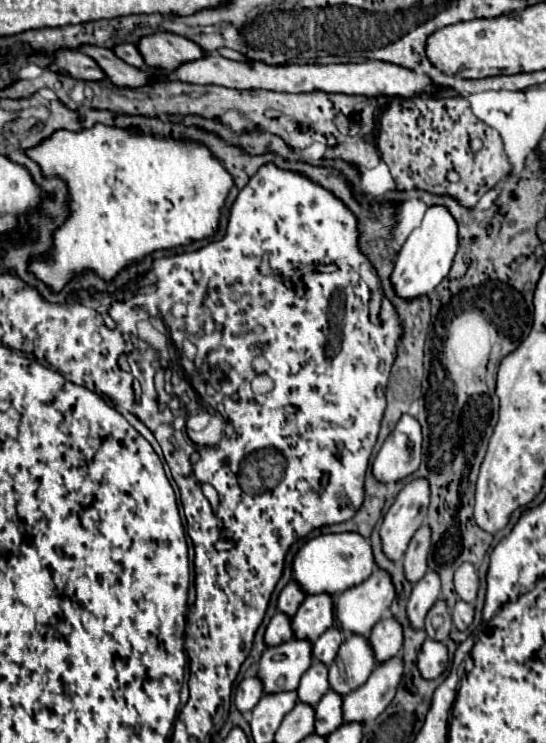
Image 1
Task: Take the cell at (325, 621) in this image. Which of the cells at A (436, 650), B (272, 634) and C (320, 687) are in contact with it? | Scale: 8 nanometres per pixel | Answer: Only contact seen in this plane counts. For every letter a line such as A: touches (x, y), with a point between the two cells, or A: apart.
A: apart
B: touches (291, 627)
C: apart

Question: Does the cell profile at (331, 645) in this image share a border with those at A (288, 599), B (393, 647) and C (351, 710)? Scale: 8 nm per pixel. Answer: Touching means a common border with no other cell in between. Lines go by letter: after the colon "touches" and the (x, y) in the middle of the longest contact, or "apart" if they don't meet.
A: apart
B: apart
C: apart

